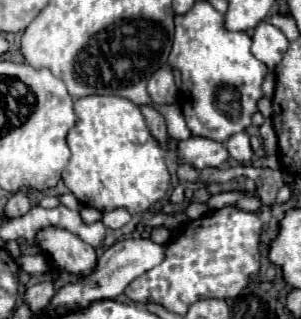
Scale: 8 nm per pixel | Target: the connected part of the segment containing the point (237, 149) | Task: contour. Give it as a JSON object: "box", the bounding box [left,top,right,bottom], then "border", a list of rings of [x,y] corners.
{"box":[227,132,253,162],"border":[[[243,132],[243,134],[233,134],[229,140],[227,140],[227,150],[229,150],[229,156],[237,162],[249,162],[251,156],[253,156],[253,148],[249,144],[249,134]]]}

